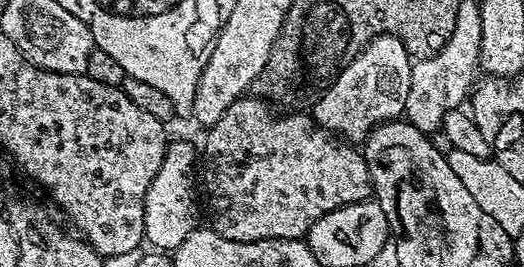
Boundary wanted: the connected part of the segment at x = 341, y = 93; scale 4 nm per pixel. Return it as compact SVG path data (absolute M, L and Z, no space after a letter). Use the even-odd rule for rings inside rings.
M378 35L317 95L312 109L314 121L341 136L347 143L365 143L371 130L376 129L381 122L392 122L403 117L408 100L411 65L410 54L396 35Z

